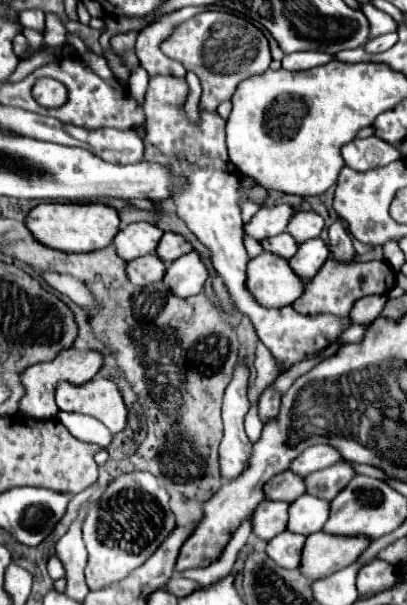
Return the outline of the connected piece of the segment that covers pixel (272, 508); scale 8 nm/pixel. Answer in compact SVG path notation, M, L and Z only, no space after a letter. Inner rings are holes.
M263 501L253 511L253 533L263 541L273 539L275 535L287 529L287 501Z

